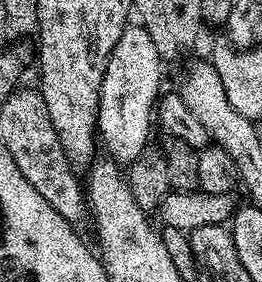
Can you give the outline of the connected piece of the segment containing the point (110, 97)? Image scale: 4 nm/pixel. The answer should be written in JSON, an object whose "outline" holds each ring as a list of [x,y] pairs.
{"outline":[[[129,24],[121,33],[109,63],[100,75],[101,95],[97,105],[96,133],[105,130],[104,136],[99,138],[100,145],[105,146],[109,153],[106,155],[117,164],[134,162],[133,154],[140,156],[137,150],[145,152],[150,145],[149,116],[151,120],[159,98],[157,89],[161,86],[161,61],[163,56],[148,30],[140,24]]]}

